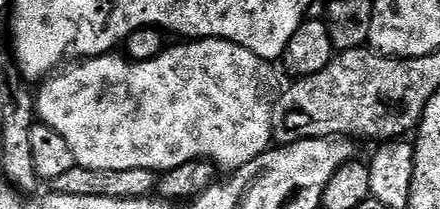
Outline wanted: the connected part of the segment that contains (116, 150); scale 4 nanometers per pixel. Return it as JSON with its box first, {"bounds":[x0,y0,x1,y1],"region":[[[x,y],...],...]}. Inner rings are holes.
{"bounds":[34,38,278,174],"region":[[[196,38],[191,42],[180,42],[177,48],[169,47],[161,56],[155,56],[153,60],[129,60],[127,55],[105,54],[103,56],[94,56],[84,58],[79,61],[69,72],[61,71],[51,78],[45,79],[39,85],[40,93],[37,91],[34,96],[34,111],[38,117],[39,123],[50,126],[66,138],[70,150],[74,150],[74,158],[77,165],[81,168],[90,170],[150,170],[157,174],[163,174],[182,166],[191,160],[210,160],[216,165],[217,169],[231,174],[239,171],[254,158],[258,158],[263,152],[267,152],[273,147],[272,139],[272,119],[278,99],[278,87],[276,88],[276,72],[271,63],[258,54],[246,50],[229,40],[217,40],[215,38]]]}

